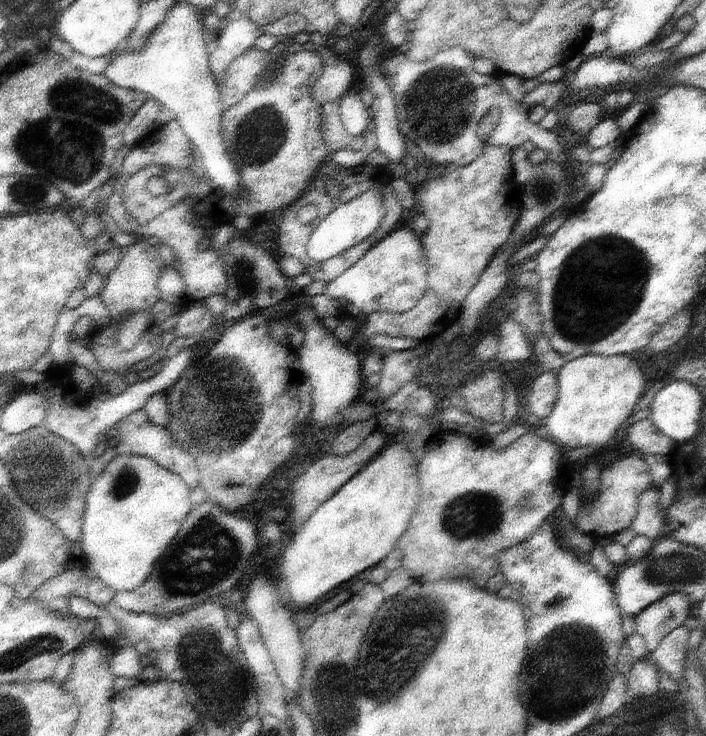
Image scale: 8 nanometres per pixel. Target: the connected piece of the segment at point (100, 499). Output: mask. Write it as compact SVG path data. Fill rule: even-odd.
M115 456L99 478L91 484L87 494L87 506L81 526L81 542L93 576L103 580L113 592L133 592L141 590L141 586L151 576L157 560L167 552L177 532L181 530L187 514L191 512L189 488L175 472L161 468L147 456Z

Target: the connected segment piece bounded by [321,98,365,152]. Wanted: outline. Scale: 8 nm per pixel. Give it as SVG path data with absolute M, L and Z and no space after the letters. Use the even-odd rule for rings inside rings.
M341 98L323 104L323 138L329 150L339 152L339 150L361 150L365 146L363 136L349 136L345 132L343 120L341 120Z

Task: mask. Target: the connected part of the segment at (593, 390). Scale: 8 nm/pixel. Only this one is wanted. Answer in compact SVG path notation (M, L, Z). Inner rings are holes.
M581 356L563 364L557 370L557 380L559 398L549 418L543 420L541 432L563 450L593 446L597 454L647 400L643 374L631 356Z

